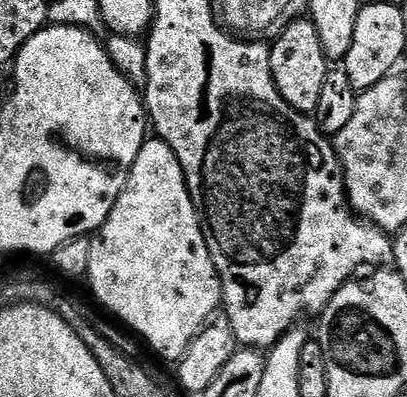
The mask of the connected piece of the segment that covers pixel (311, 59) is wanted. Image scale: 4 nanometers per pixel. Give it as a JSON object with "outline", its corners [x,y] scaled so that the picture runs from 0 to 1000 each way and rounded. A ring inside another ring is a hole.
{"outline":[[[762,43],[727,45],[690,81],[686,96],[663,108],[666,179],[671,212],[681,232],[735,287],[771,290],[779,252],[789,252],[789,219],[799,212],[799,191],[808,174],[808,149],[789,121],[789,101],[779,91],[779,71]]]}

